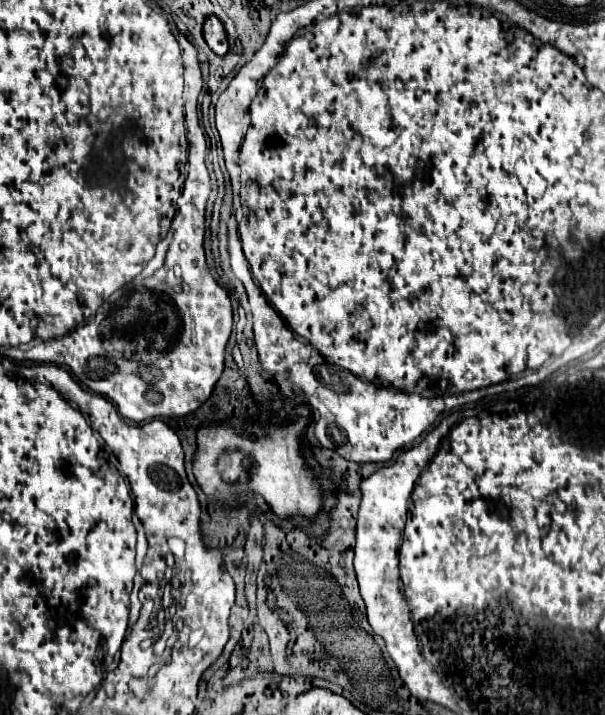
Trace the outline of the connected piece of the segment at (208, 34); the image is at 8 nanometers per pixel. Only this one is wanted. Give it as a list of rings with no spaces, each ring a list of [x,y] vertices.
[[[209,17],[205,21],[203,37],[215,55],[219,55],[219,57],[227,55],[227,33],[225,33],[225,29],[217,17]]]

